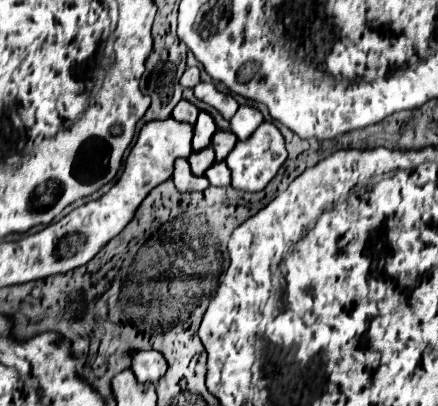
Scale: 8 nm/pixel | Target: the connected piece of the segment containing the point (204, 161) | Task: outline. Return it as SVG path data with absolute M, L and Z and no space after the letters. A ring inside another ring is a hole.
M206 146L204 150L200 152L192 152L188 156L188 162L190 162L190 170L194 176L202 176L212 164L214 164L214 150L210 146Z

